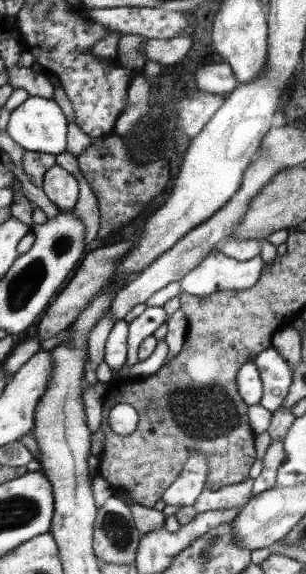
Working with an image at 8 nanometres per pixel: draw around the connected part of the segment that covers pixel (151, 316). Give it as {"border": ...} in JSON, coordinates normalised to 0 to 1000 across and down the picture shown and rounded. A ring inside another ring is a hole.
{"border":[[[471,535],[464,545],[418,564],[415,631],[405,639],[425,639],[422,636],[451,631],[448,610],[458,598],[477,587],[500,585],[503,577],[542,559],[533,535]]]}

